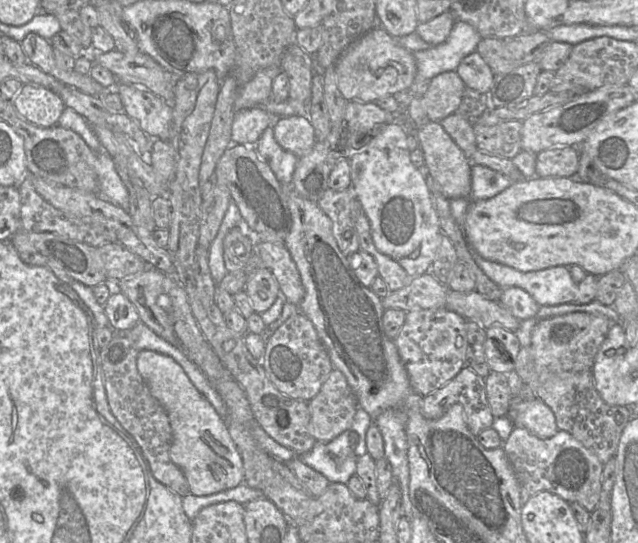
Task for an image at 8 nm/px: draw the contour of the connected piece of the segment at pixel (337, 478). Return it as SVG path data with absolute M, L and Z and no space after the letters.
M358 408L351 427L328 443L316 442L306 454L298 456L305 465L321 473L330 483L347 484L349 479L356 474L357 461L367 453L366 432L372 419L370 415Z

